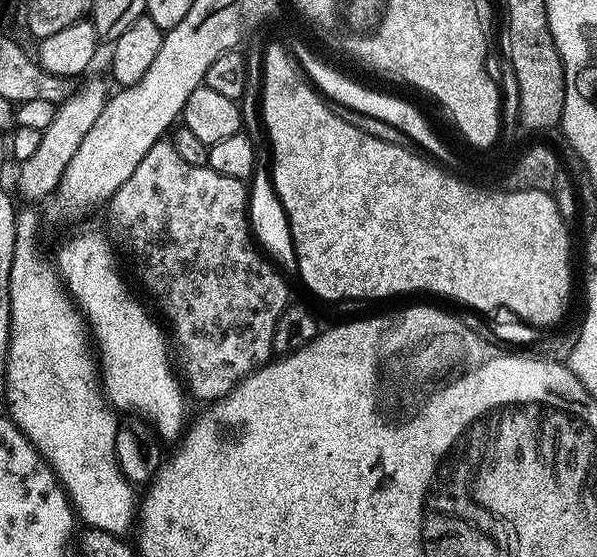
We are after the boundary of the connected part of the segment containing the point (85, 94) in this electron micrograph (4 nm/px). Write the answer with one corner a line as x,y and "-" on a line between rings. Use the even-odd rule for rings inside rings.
100,88
81,89
57,107
54,122
42,130
42,142
38,145
38,151
32,157
19,161
20,173
16,176
16,188
22,199
44,200
55,193
66,166
70,164
70,158
74,158
74,150
82,146
82,138
86,138
90,126
94,126
94,118
102,114
105,99
106,92

